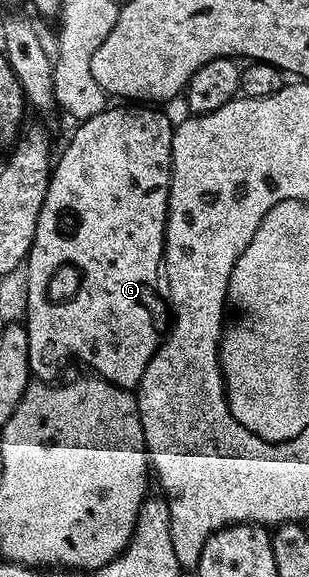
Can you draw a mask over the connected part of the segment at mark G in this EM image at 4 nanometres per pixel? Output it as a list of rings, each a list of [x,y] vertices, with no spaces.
[[[122,104],[119,110],[107,108],[100,111],[96,116],[92,116],[87,122],[78,122],[75,125],[74,135],[70,138],[70,143],[62,150],[62,155],[57,155],[56,161],[53,163],[50,171],[50,183],[46,189],[44,196],[44,204],[40,208],[40,216],[36,224],[36,236],[32,240],[32,248],[30,255],[26,258],[24,263],[24,271],[26,270],[26,318],[24,317],[24,325],[28,332],[28,356],[30,357],[30,373],[38,380],[54,380],[58,373],[62,370],[61,362],[66,362],[69,358],[75,358],[78,362],[83,362],[86,366],[91,366],[93,373],[97,377],[108,380],[117,386],[124,386],[127,388],[137,387],[138,381],[144,376],[144,372],[148,368],[148,364],[152,360],[152,356],[158,351],[160,343],[163,341],[164,335],[168,330],[168,306],[164,301],[163,295],[160,293],[160,271],[163,269],[162,265],[162,249],[166,246],[166,213],[168,212],[168,196],[170,195],[170,165],[172,164],[172,136],[174,135],[175,123],[170,122],[170,118],[165,114],[165,109],[155,108],[150,104]]]

